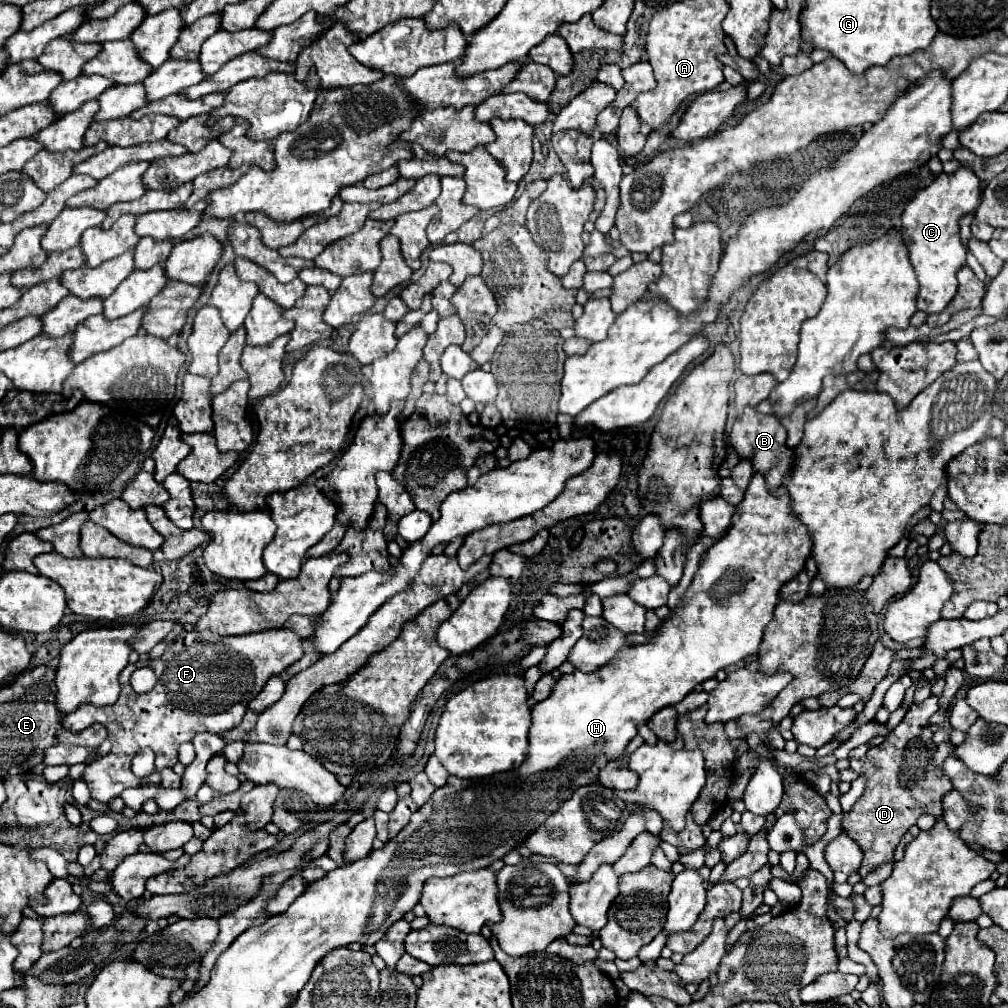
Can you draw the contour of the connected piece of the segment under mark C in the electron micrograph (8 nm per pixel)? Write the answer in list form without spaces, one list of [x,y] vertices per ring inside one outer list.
[[[964,166],[950,176],[940,174],[928,188],[920,190],[902,212],[902,242],[908,248],[910,264],[914,266],[920,284],[916,294],[916,308],[926,314],[942,312],[956,294],[956,272],[966,262],[966,250],[958,234],[958,220],[978,208],[980,186],[982,182],[974,176],[974,172]]]

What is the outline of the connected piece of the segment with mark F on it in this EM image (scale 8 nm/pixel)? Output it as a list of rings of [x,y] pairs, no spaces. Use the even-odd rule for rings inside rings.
[[[286,628],[280,630],[264,630],[258,634],[244,634],[244,636],[218,636],[210,630],[202,630],[202,634],[196,632],[182,632],[162,654],[162,658],[158,660],[146,660],[144,666],[150,666],[158,678],[154,690],[146,692],[146,694],[134,694],[132,686],[130,686],[130,676],[136,670],[134,664],[128,664],[126,670],[120,674],[120,698],[114,706],[102,706],[102,708],[94,708],[94,706],[80,706],[74,714],[68,714],[62,724],[66,730],[72,732],[80,732],[92,724],[102,724],[106,726],[108,734],[110,734],[110,742],[112,742],[112,752],[104,758],[92,760],[86,764],[84,770],[84,782],[90,788],[90,796],[98,802],[108,802],[110,798],[116,798],[122,794],[122,790],[126,788],[138,788],[138,786],[146,786],[146,784],[158,784],[160,782],[160,770],[162,768],[172,768],[178,762],[178,746],[182,742],[190,742],[194,738],[194,734],[198,732],[206,732],[206,718],[212,714],[226,714],[226,730],[234,728],[242,722],[244,712],[248,708],[248,702],[258,694],[258,690],[262,690],[266,686],[266,682],[276,676],[282,674],[290,664],[294,664],[296,660],[300,660],[304,654],[302,650],[302,640]],[[142,748],[152,748],[152,752],[156,754],[156,772],[146,776],[146,778],[136,778],[130,770],[130,762],[134,758],[134,754]]]

